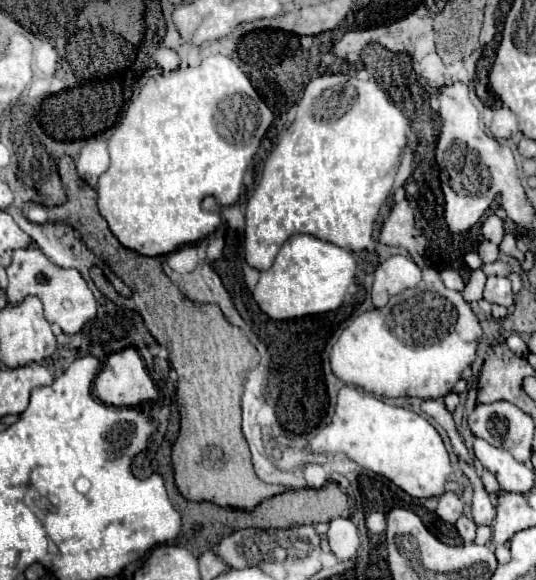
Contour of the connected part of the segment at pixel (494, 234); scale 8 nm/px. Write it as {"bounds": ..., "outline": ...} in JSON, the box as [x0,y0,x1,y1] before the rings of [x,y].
{"bounds":[481,214,503,244],"outline":[[[491,214],[483,226],[481,226],[481,232],[483,232],[483,238],[493,242],[493,244],[499,244],[501,238],[503,238],[503,220],[497,218],[495,214]]]}

